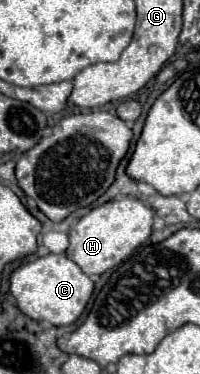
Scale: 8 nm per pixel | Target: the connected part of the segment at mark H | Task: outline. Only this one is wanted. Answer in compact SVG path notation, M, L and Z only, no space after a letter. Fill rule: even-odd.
M124 196L122 200L110 200L102 206L96 206L86 216L82 216L78 224L68 232L70 246L66 250L66 256L74 260L80 270L91 279L106 272L112 274L122 260L130 257L140 244L148 240L152 232L152 218L154 210L134 196Z

